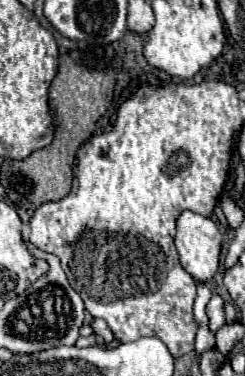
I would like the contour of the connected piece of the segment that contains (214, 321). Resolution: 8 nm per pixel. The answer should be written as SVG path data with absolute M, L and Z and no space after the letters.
M212 296L208 302L208 318L210 318L210 330L216 332L226 324L224 320L224 300L220 296Z

